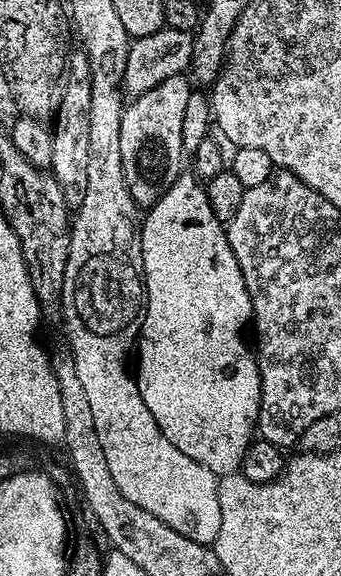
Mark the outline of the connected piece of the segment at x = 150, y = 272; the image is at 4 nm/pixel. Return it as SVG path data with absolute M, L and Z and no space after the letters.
M182 175L178 181L170 187L163 196L144 214L141 230L141 250L143 251L143 263L145 264L145 307L141 318L141 335L137 339L135 350L135 376L139 395L143 395L143 403L147 403L147 411L155 415L155 423L159 423L159 431L183 451L195 463L207 467L212 473L224 475L238 472L241 468L241 460L249 450L249 444L255 439L257 428L257 416L261 406L261 376L257 370L256 356L245 346L241 338L241 332L245 325L250 324L253 316L253 304L249 298L247 287L243 283L243 275L239 271L239 263L229 246L229 240L225 234L226 226L215 219L215 211L211 211L211 203L205 194L205 185L198 181L196 176Z

